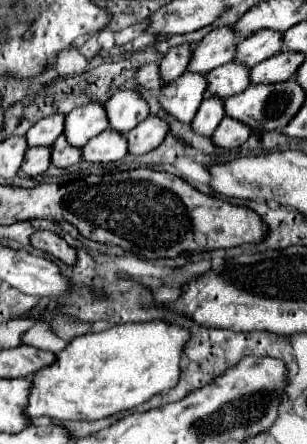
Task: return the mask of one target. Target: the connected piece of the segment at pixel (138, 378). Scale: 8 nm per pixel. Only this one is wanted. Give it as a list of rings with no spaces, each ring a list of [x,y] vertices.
[[[163,320],[151,322],[127,322],[101,332],[89,332],[73,338],[63,352],[57,354],[57,362],[33,376],[33,390],[27,406],[29,418],[49,416],[55,420],[99,420],[125,410],[131,410],[159,392],[167,392],[177,386],[181,376],[181,356],[185,352],[191,332],[183,326]]]

